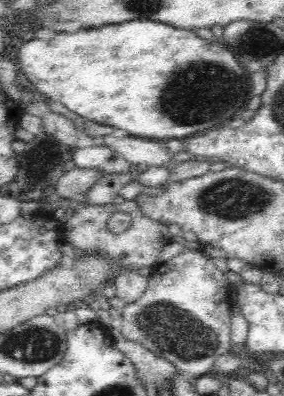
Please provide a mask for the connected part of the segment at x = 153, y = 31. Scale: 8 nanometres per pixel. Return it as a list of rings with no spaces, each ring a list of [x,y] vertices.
[[[146,19],[144,21],[126,21],[126,23],[118,25],[104,25],[102,29],[90,29],[90,31],[82,29],[78,33],[57,32],[49,40],[32,39],[22,44],[19,48],[18,64],[16,66],[35,85],[38,93],[44,94],[53,101],[58,101],[66,109],[82,115],[83,118],[86,117],[89,121],[116,127],[116,129],[120,129],[119,133],[130,133],[132,137],[146,137],[147,140],[157,141],[167,139],[182,140],[182,137],[190,137],[194,133],[202,133],[202,131],[222,127],[233,118],[239,116],[241,111],[246,108],[248,102],[250,76],[244,68],[240,67],[240,63],[236,59],[227,47],[224,49],[220,43],[204,41],[198,35],[194,35],[192,30],[184,31],[184,29],[176,29],[174,26],[166,25],[160,21]]]

